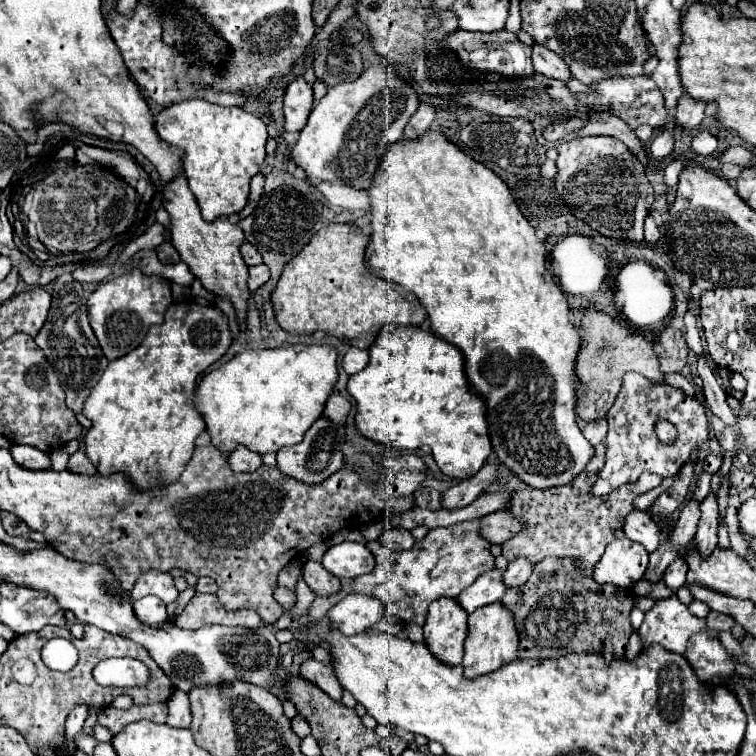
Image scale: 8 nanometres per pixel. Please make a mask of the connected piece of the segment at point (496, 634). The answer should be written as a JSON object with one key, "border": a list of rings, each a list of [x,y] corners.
{"border":[[[501,602],[477,608],[473,614],[469,614],[469,634],[465,640],[465,658],[463,658],[465,676],[477,678],[501,668],[503,664],[517,658],[517,648],[519,648],[519,632],[513,620],[513,612]]]}

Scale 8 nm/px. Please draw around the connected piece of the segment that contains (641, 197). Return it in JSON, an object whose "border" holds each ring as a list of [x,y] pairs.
{"border":[[[585,136],[573,138],[557,148],[557,168],[559,174],[555,178],[555,188],[563,196],[565,204],[573,210],[573,214],[585,220],[589,226],[595,226],[603,236],[627,238],[627,240],[643,240],[643,220],[653,204],[653,188],[645,176],[645,166],[641,160],[617,138],[611,136]]]}

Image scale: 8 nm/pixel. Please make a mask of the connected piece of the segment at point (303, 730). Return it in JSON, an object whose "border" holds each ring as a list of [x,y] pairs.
{"border":[[[297,714],[297,716],[291,720],[291,726],[293,726],[293,730],[297,732],[299,738],[305,738],[307,734],[311,734],[311,726],[309,726],[309,722],[307,722],[301,714]]]}

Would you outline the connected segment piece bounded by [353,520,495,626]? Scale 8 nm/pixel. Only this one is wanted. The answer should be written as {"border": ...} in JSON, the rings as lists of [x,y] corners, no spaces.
{"border":[[[459,522],[447,528],[433,528],[423,540],[417,540],[411,550],[389,552],[381,542],[367,542],[369,550],[377,559],[373,572],[353,580],[355,592],[367,592],[383,600],[389,616],[397,616],[403,622],[415,622],[423,626],[427,606],[441,598],[457,598],[469,588],[477,576],[493,570],[491,544],[481,536],[481,522]]]}

